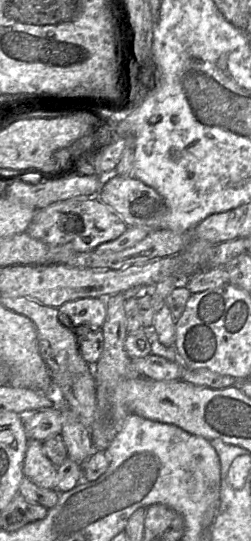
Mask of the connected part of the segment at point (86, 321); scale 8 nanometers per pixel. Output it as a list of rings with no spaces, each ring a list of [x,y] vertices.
[[[105,298],[70,301],[58,309],[58,319],[76,336],[101,330],[106,318]]]

